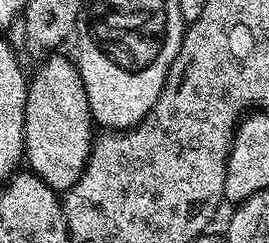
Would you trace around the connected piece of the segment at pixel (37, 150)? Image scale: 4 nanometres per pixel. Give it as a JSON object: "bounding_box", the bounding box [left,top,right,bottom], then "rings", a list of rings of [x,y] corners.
{"bounding_box":[24,55,96,191],"rings":[[[51,55],[41,62],[42,65],[28,81],[28,99],[24,107],[24,154],[25,164],[29,172],[35,173],[40,180],[48,183],[55,191],[72,188],[80,179],[84,167],[88,163],[90,146],[94,143],[96,129],[94,117],[88,107],[88,91],[84,91],[84,79],[80,75],[77,64],[62,55]]]}

